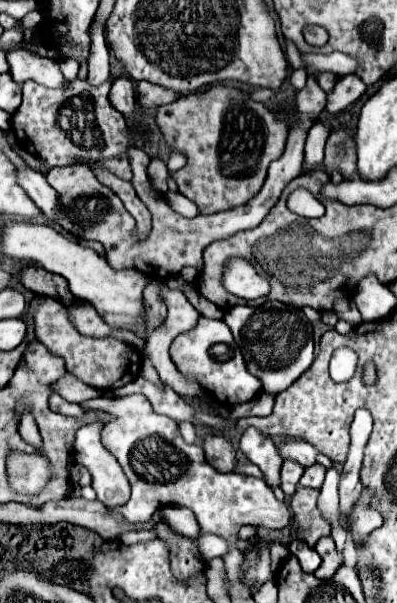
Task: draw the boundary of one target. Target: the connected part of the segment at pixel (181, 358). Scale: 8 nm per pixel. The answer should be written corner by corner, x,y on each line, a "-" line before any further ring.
201,316
199,324
193,330
179,334
173,340
171,360
175,362
179,372
195,374
205,390
221,404
243,404
253,400
261,392
261,380
247,370
243,354
235,344
229,326
223,320
211,320

